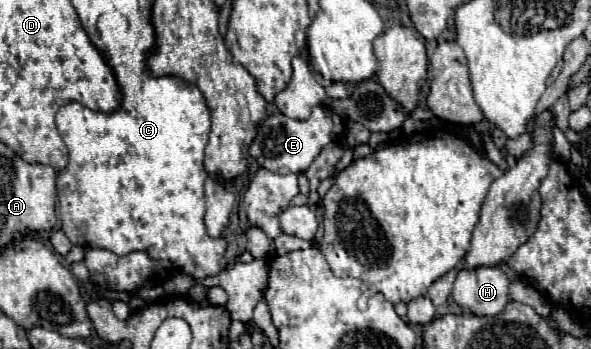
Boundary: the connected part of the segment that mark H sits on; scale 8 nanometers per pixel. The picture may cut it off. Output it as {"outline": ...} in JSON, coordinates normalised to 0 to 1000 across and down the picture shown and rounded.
{"outline":[[[809,765],[802,777],[775,777],[775,794],[768,805],[768,828],[765,828],[765,851],[768,862],[785,880],[795,885],[802,903],[843,903],[853,891],[853,880],[860,874],[860,794],[843,771],[843,765]]]}

